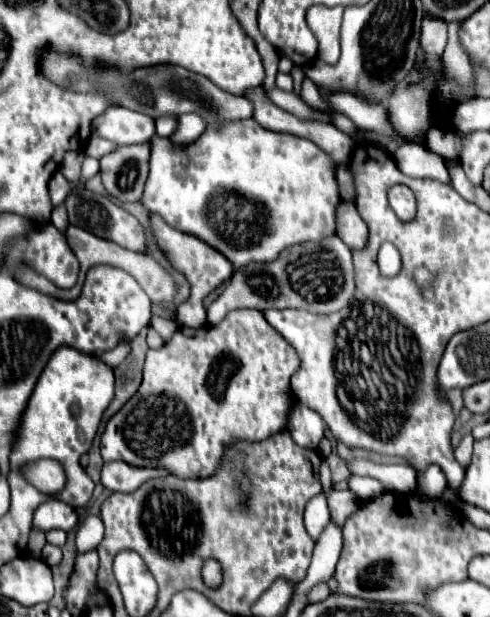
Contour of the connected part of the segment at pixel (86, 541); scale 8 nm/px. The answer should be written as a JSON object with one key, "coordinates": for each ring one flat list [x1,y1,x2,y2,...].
{"coordinates":[[87,516,77,528,77,536,75,536,77,554,85,554,89,550,95,550,101,540,103,540,103,522,101,522,101,518,99,516]]}

